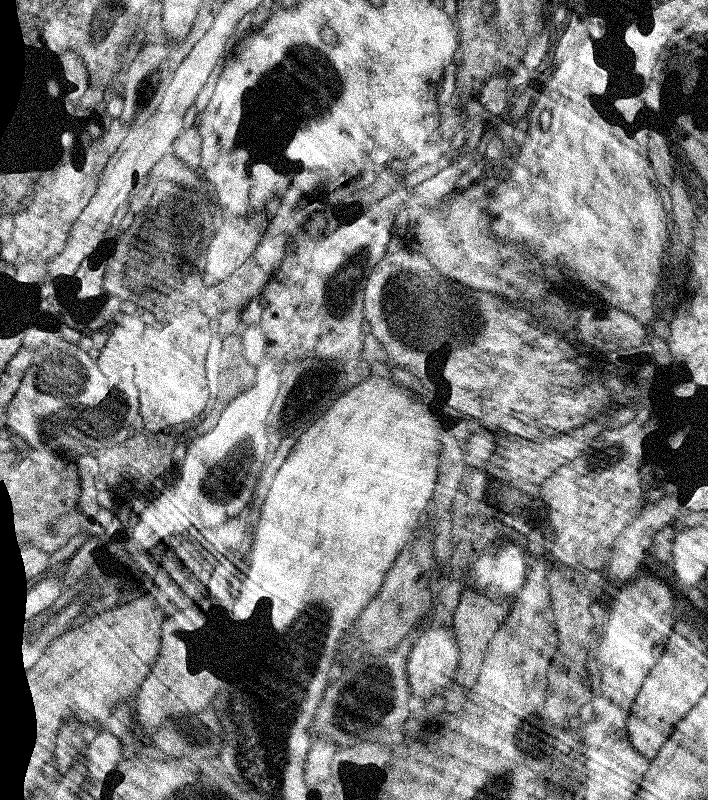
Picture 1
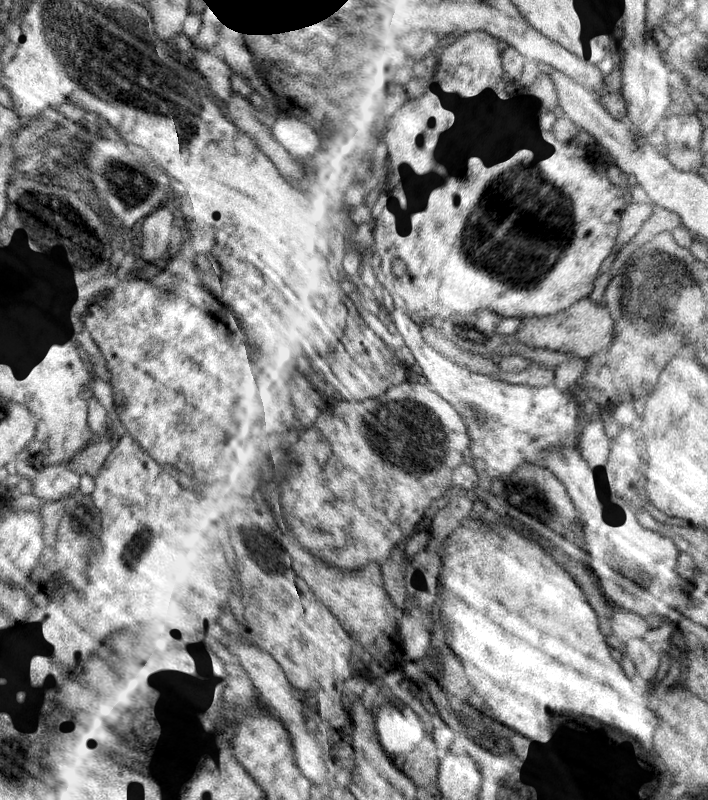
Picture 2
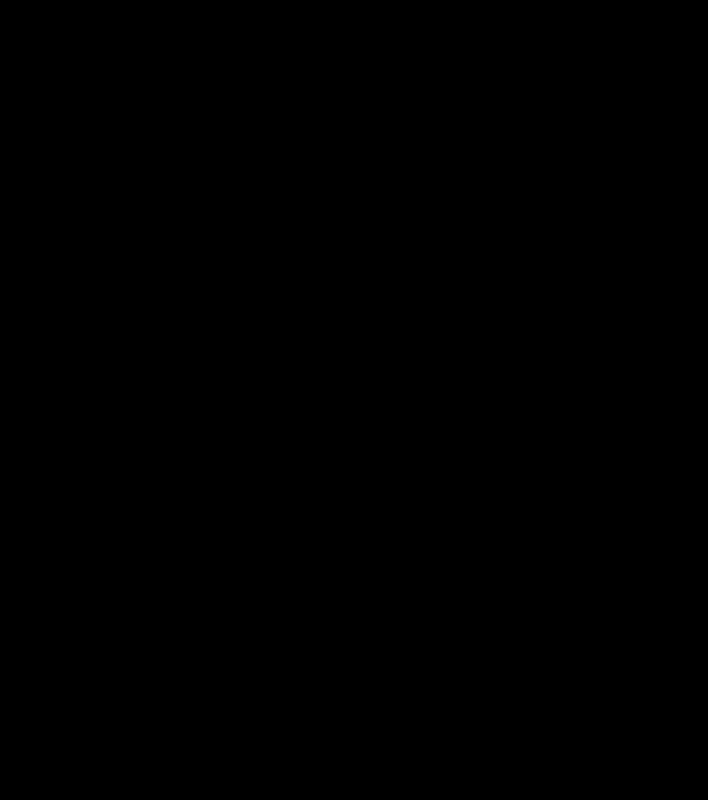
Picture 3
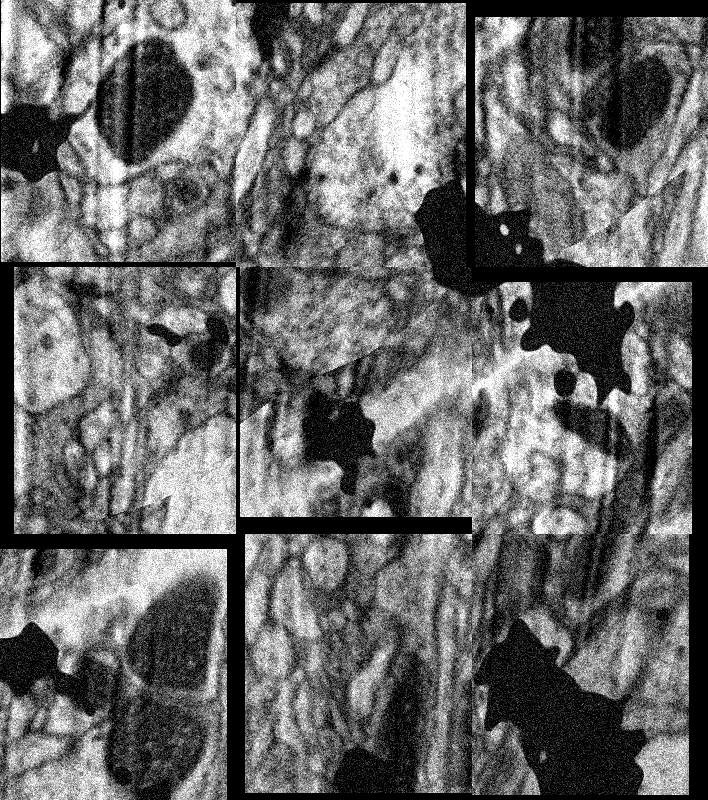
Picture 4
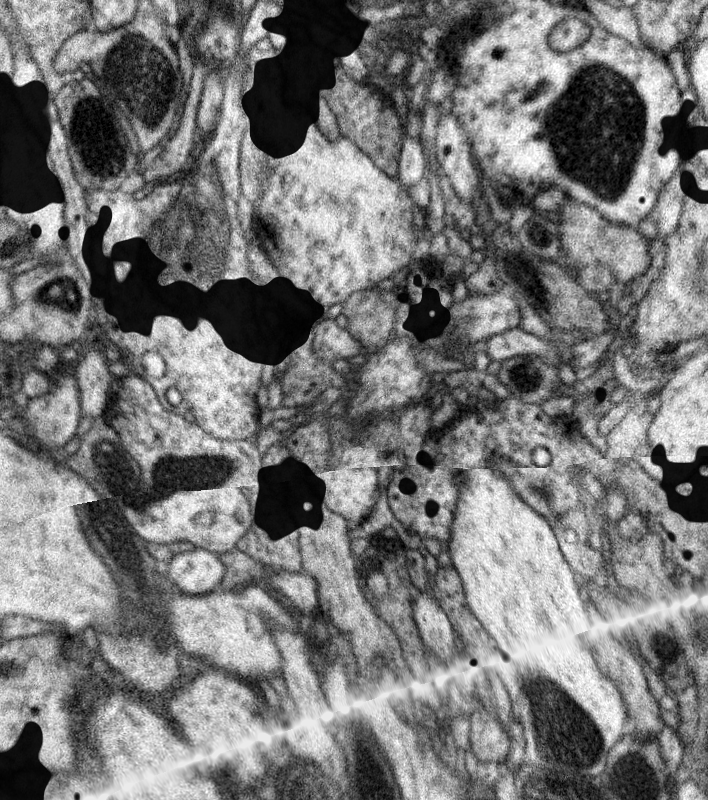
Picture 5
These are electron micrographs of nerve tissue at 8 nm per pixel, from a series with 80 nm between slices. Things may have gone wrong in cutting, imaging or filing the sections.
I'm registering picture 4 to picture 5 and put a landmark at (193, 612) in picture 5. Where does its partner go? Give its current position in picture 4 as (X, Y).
(551, 548)

